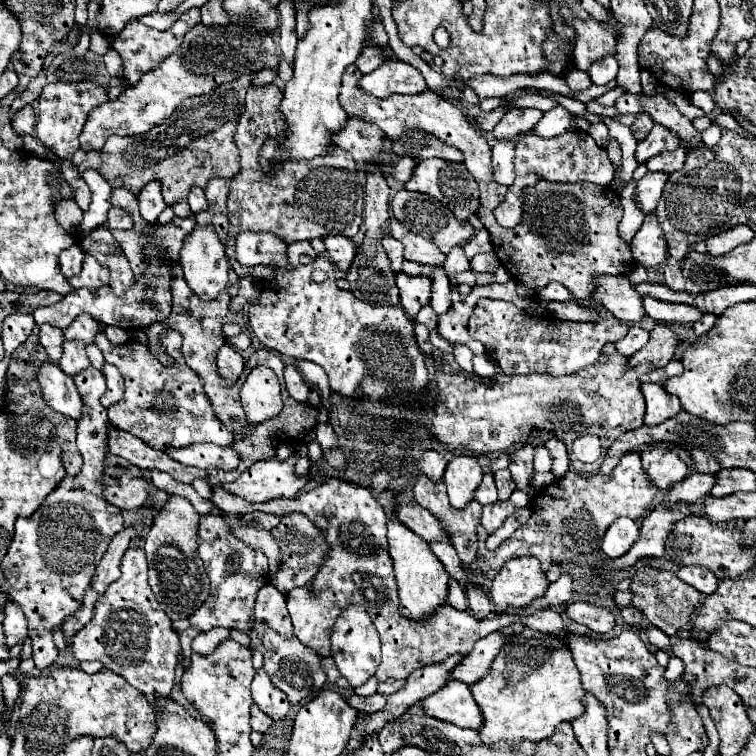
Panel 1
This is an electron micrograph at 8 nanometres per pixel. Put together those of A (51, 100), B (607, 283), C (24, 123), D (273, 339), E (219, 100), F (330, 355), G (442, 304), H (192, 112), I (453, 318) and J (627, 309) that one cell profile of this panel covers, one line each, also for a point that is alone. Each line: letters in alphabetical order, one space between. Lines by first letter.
A
B J
C
D F
E H
G
I

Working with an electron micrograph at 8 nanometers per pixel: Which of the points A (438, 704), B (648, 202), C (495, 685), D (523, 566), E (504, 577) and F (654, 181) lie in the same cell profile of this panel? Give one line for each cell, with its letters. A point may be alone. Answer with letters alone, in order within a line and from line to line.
A
B F
C
D E

